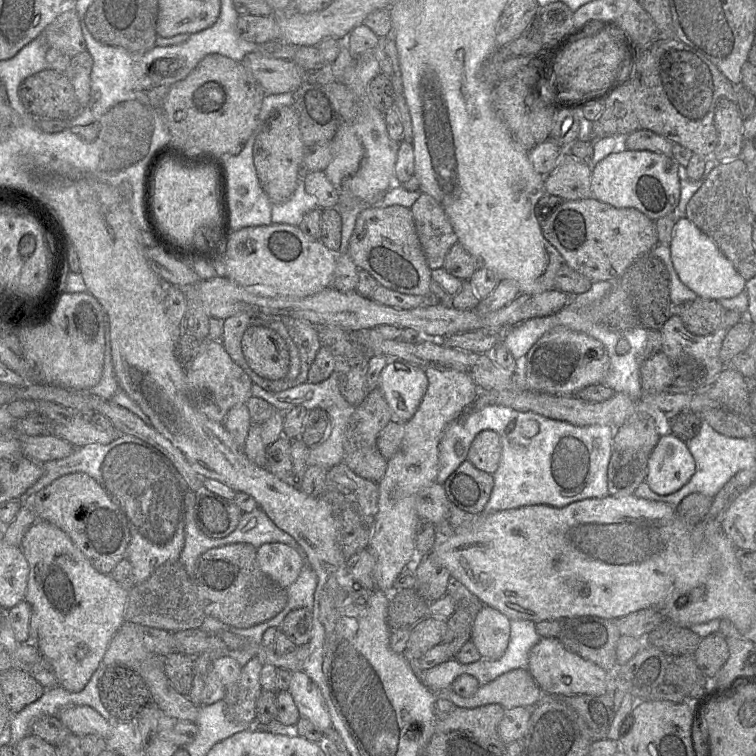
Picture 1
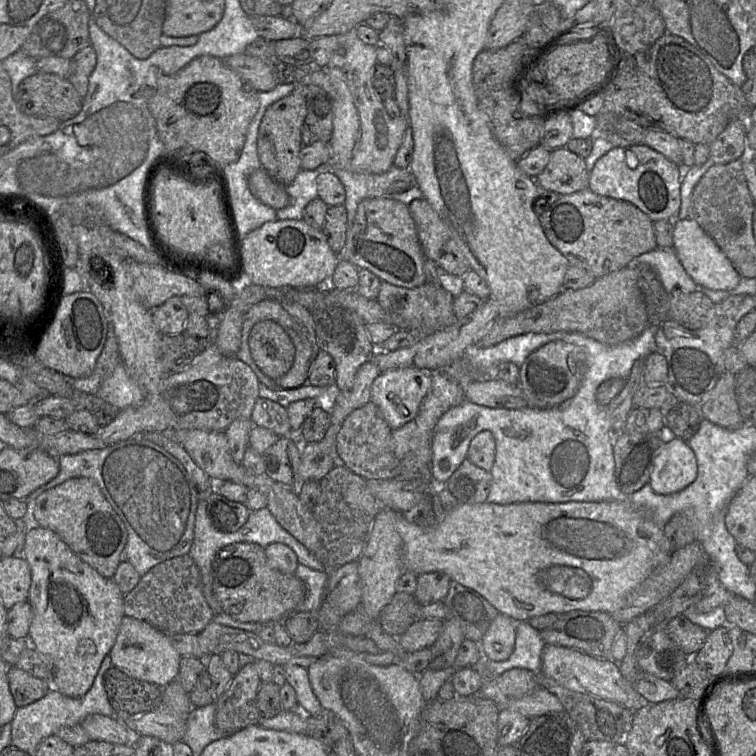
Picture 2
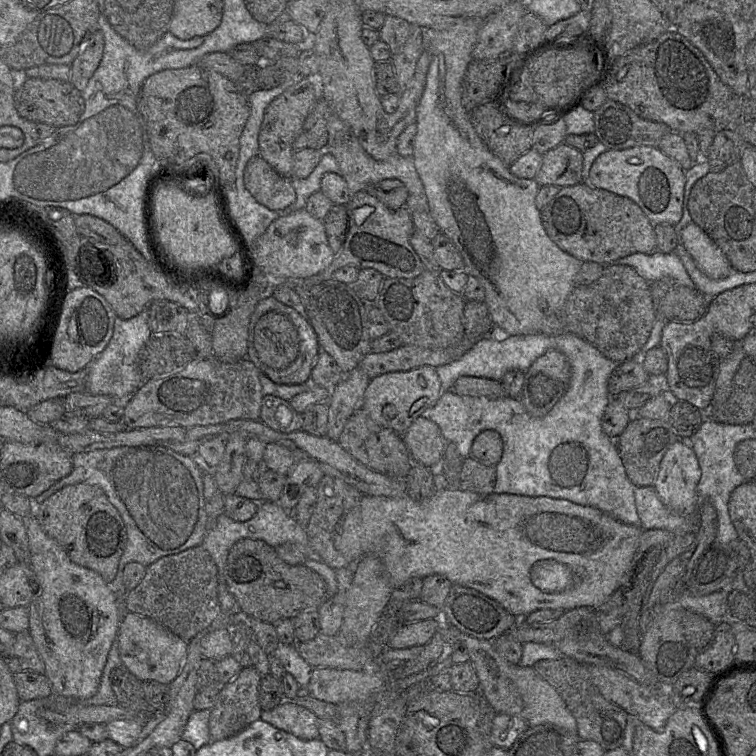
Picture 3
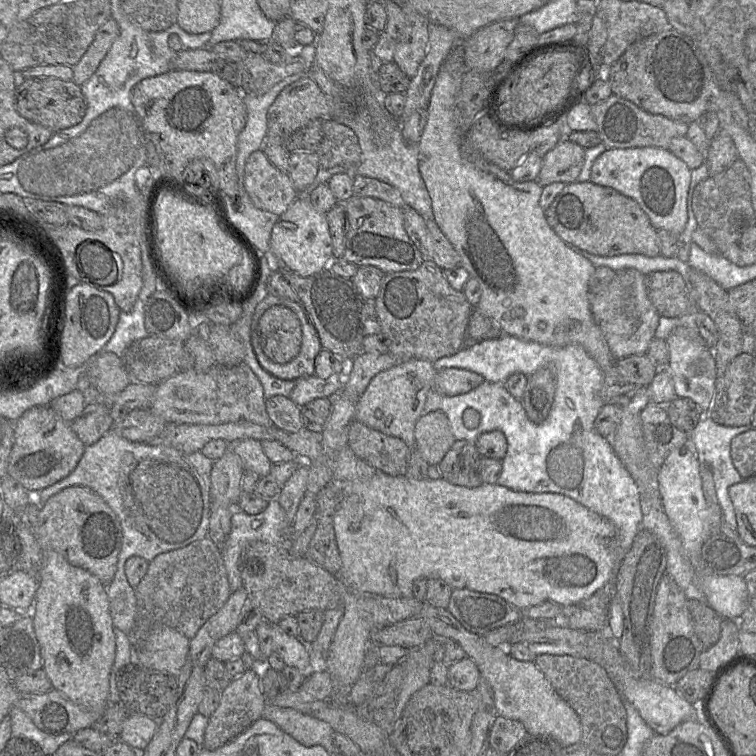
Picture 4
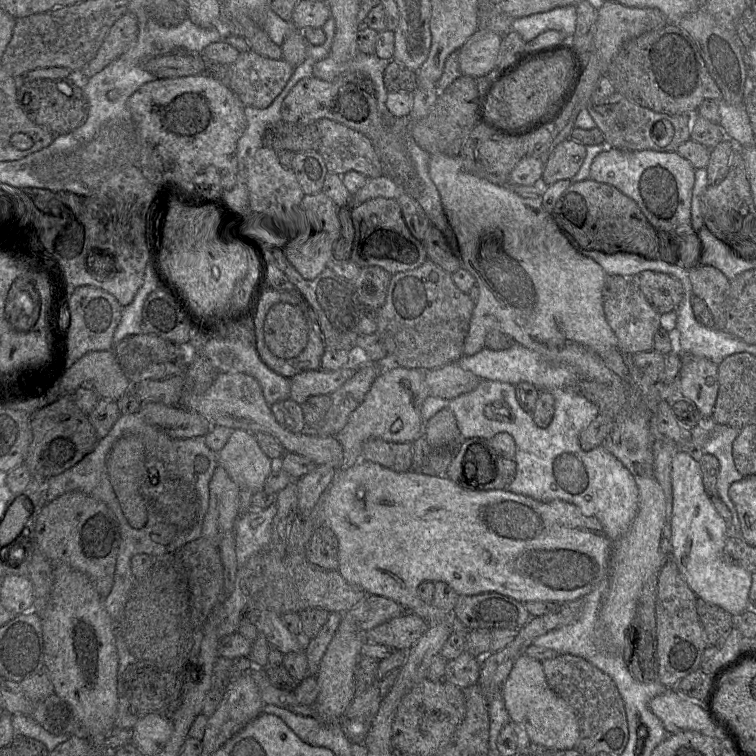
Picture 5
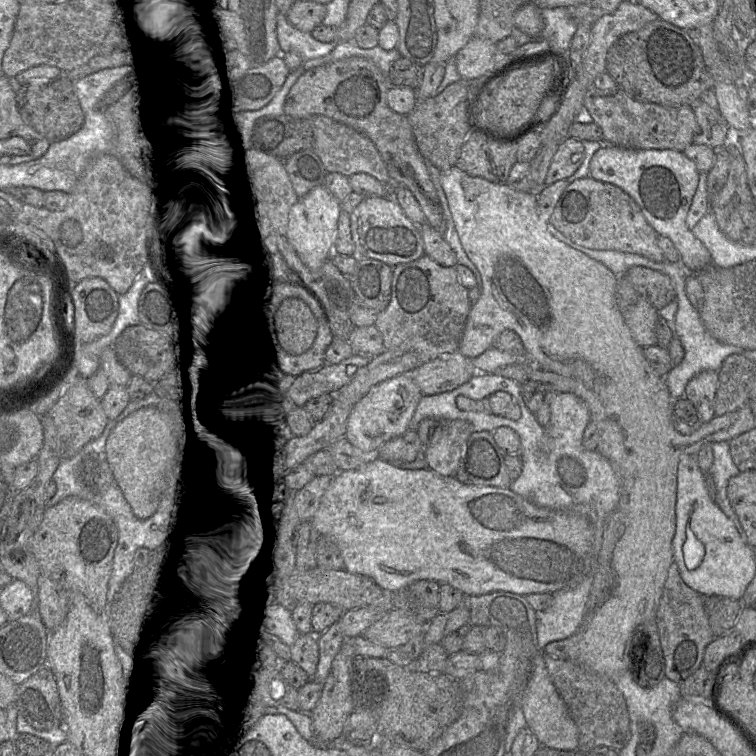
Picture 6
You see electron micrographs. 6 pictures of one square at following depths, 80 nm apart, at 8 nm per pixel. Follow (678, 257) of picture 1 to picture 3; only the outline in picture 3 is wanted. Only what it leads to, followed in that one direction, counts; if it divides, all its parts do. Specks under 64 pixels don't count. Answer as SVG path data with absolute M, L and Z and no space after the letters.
M694 222L680 231L679 244L691 255L697 267L712 279L726 278L733 269L718 246Z

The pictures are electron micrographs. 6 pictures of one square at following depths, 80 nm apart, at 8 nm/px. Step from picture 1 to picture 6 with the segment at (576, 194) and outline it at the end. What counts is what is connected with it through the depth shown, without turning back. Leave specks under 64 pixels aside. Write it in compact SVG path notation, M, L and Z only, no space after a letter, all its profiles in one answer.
M567 137L558 147L545 179L545 186L572 176L582 165L585 157L584 145L580 140Z

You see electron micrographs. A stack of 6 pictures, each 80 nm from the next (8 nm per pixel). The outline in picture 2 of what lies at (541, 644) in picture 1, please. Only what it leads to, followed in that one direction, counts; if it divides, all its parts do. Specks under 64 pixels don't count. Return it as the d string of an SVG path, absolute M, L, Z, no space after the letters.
M546 644L541 655L540 670L546 677L554 679L569 690L618 703L631 711L636 711L649 704L635 690L632 683L624 678L618 668L618 664L613 660L593 657L582 651L560 645Z

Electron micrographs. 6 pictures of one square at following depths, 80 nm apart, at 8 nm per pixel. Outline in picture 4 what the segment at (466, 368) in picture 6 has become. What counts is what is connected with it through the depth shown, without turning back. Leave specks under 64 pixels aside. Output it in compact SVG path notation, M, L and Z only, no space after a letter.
M446 368L437 371L434 390L446 396L461 395L470 392L484 382L484 378L470 370Z

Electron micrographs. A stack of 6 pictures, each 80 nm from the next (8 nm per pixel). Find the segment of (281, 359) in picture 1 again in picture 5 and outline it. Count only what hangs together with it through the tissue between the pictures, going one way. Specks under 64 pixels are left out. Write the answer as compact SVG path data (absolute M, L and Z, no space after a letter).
M279 302L269 309L263 332L265 344L273 355L283 359L294 358L307 345L307 318L298 306Z

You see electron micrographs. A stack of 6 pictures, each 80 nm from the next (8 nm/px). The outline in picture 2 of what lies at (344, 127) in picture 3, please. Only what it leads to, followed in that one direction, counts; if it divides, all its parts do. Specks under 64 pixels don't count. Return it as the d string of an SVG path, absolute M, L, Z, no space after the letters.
M333 164L333 172L345 188L345 202L347 210L347 234L350 231L359 203L365 199L389 196L391 185L396 181L415 182L416 178L410 170L392 166L382 174L355 173Z

